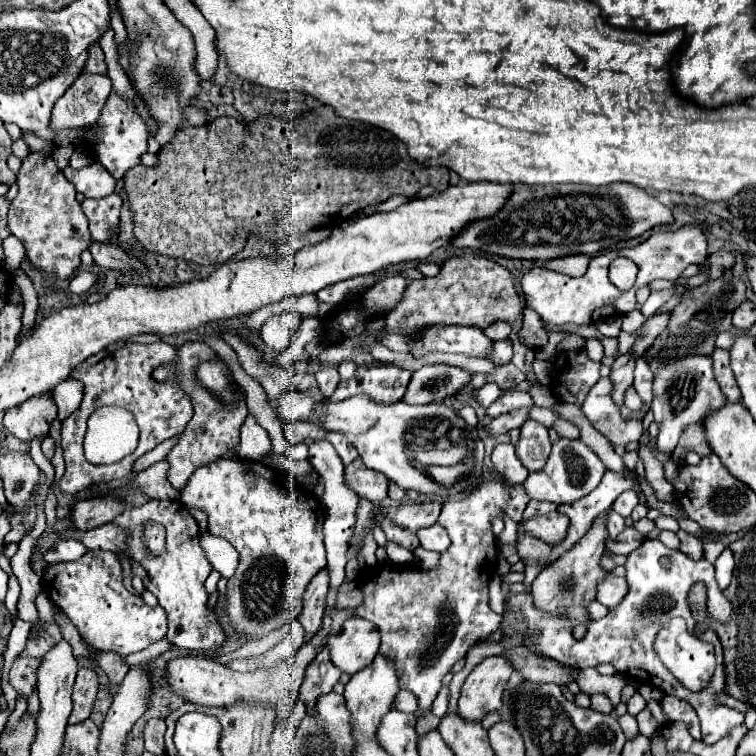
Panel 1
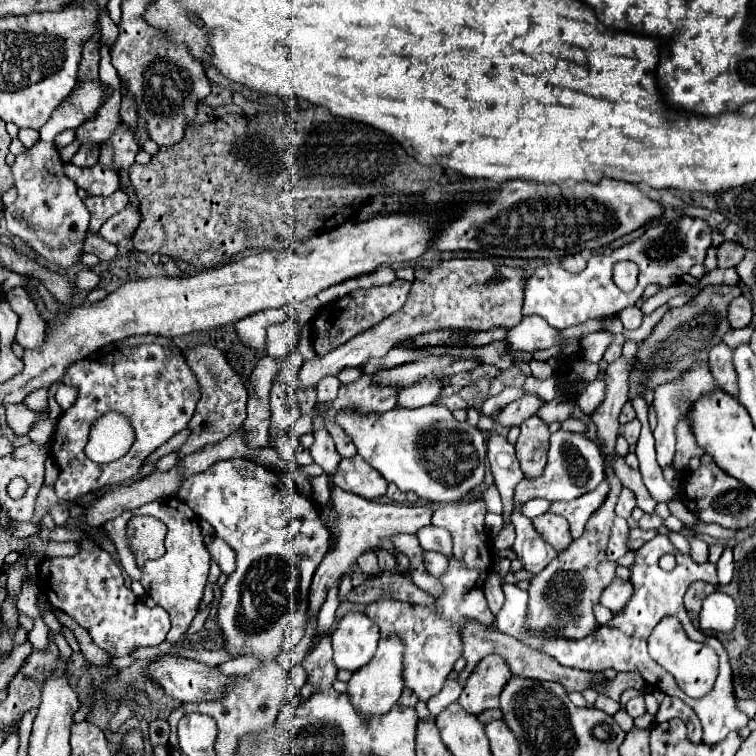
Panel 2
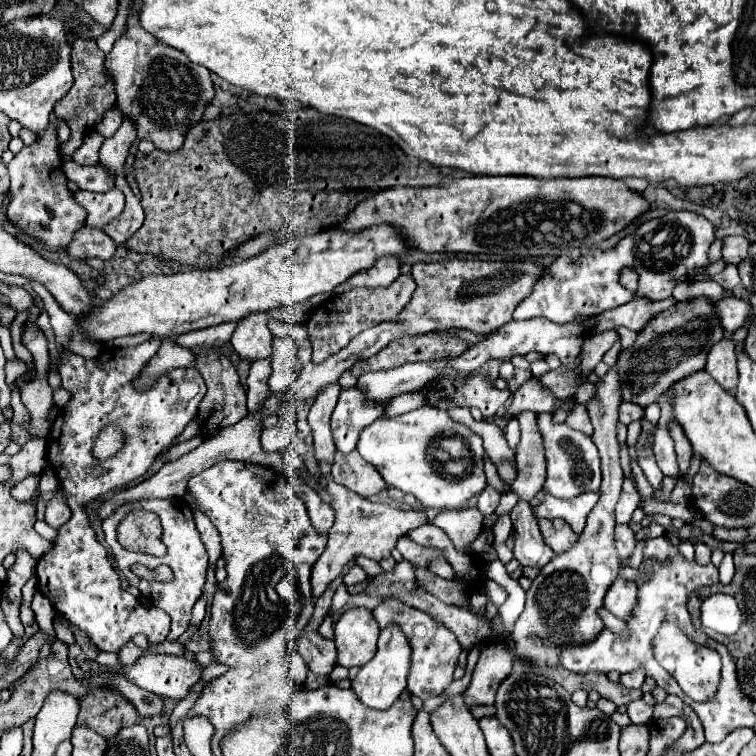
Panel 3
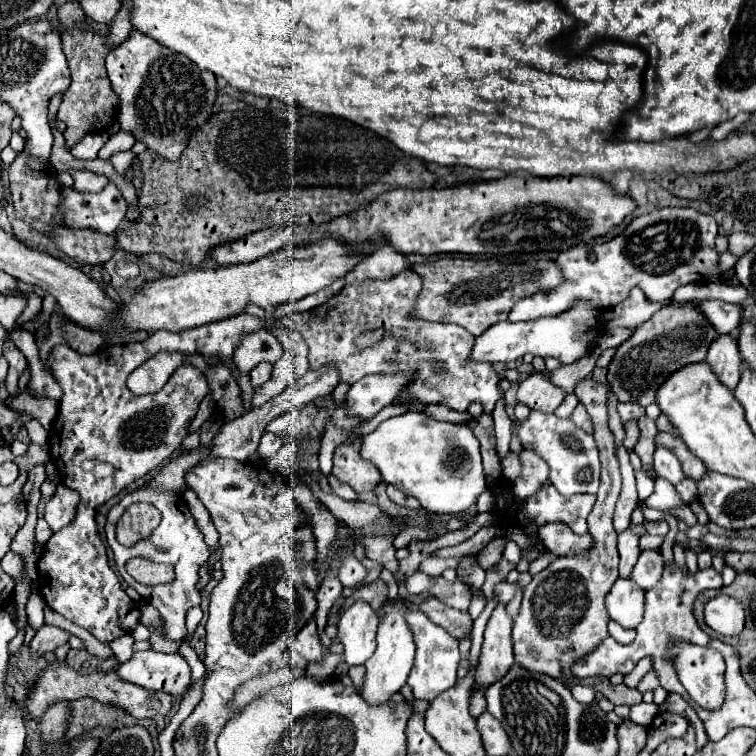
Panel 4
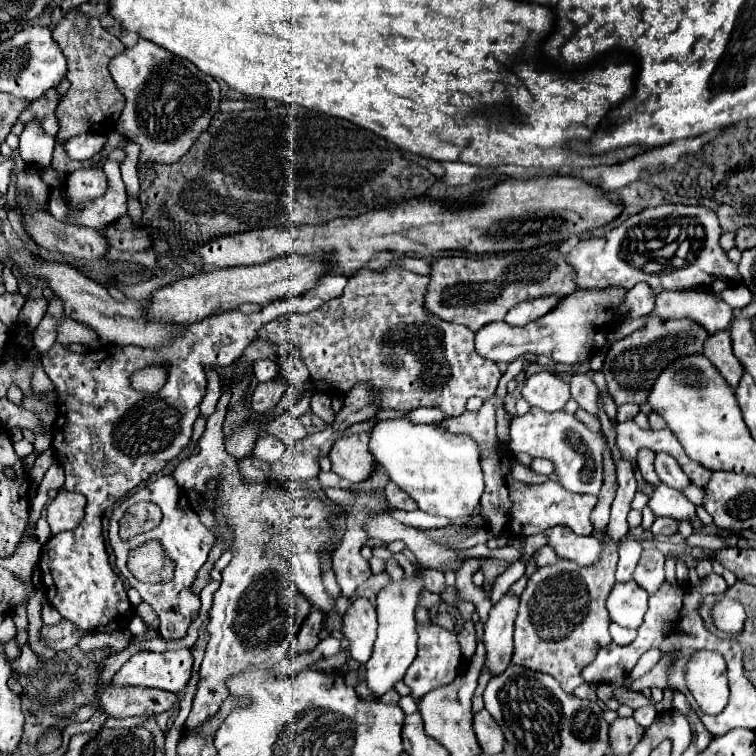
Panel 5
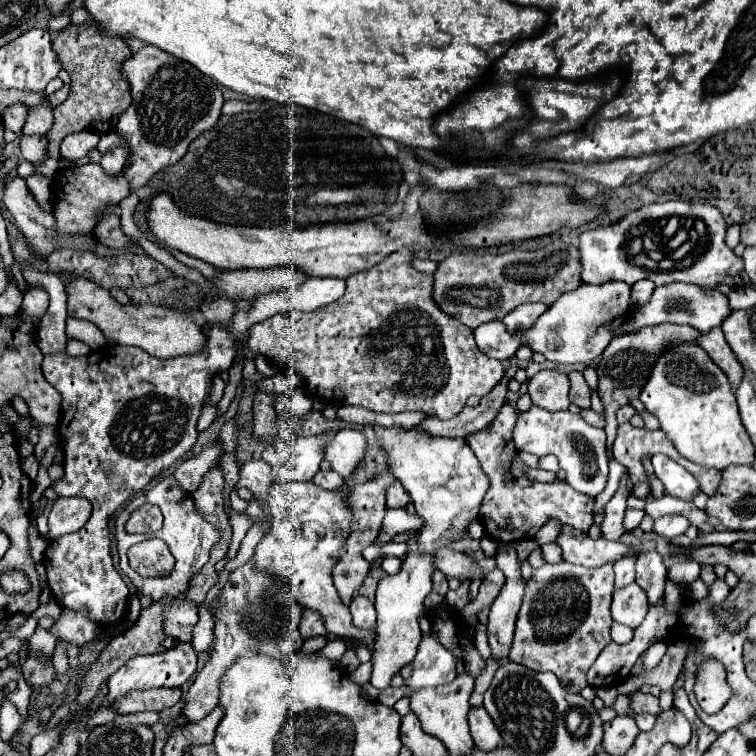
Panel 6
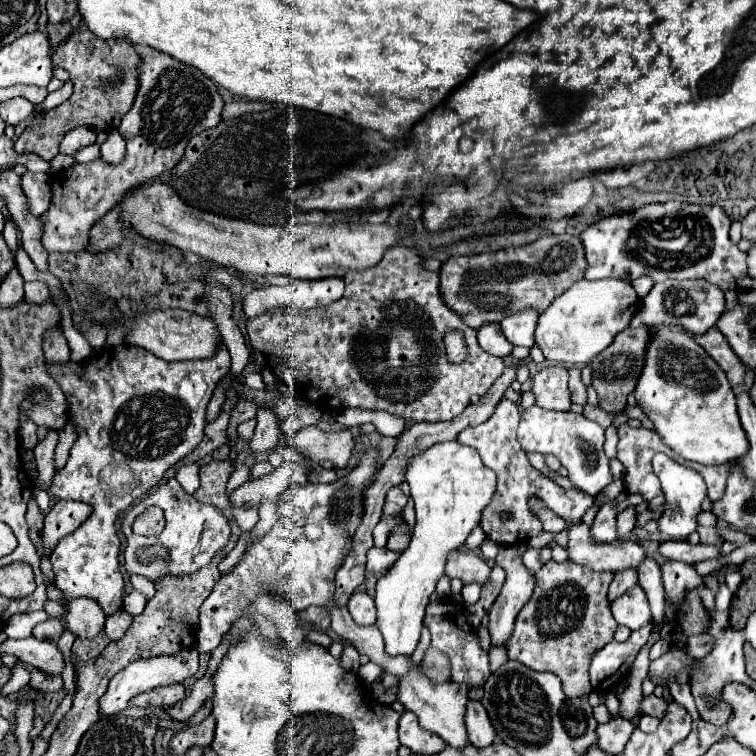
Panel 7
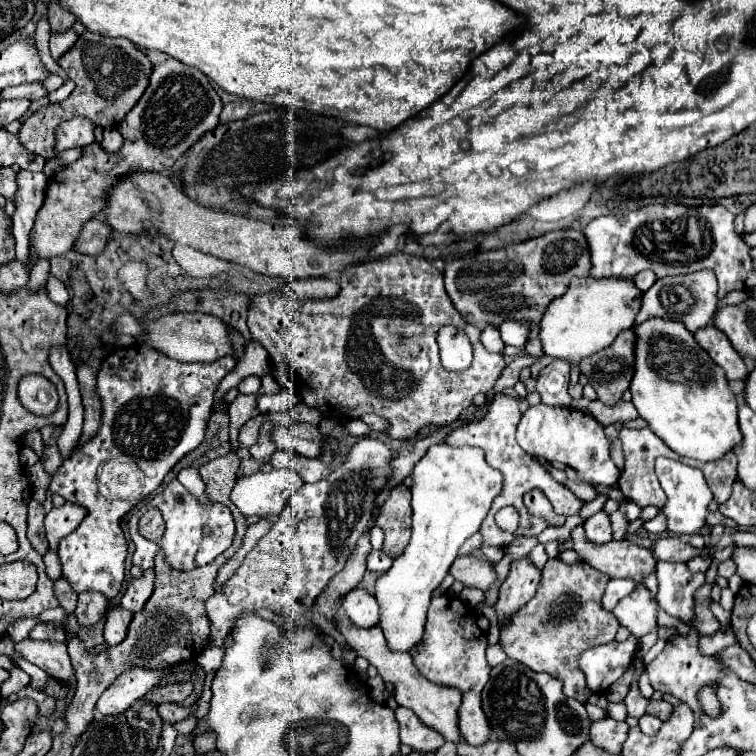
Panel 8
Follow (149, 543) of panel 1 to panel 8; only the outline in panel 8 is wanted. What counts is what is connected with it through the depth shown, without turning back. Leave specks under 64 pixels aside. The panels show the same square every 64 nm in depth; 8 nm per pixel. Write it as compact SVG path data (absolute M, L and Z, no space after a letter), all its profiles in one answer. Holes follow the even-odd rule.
M150 508L142 518L140 518L140 534L144 538L150 538L152 542L160 542L160 538L165 531L165 524L161 512L156 508Z

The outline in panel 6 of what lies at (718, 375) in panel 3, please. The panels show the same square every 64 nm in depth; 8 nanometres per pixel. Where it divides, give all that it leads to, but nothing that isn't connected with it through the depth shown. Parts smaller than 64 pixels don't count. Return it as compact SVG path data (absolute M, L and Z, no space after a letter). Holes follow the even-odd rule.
M712 328L712 332L708 334L702 334L698 340L696 340L706 352L708 356L724 370L724 374L728 376L730 380L730 386L732 390L736 390L742 382L742 376L744 376L744 368L742 364L738 362L738 358L734 356L732 348L728 346L724 334L720 328Z

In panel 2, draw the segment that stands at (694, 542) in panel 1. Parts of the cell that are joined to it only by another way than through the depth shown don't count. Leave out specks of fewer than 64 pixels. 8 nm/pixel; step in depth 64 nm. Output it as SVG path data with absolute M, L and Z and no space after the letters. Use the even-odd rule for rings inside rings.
M688 536L688 542L690 542L690 548L692 548L692 552L690 552L692 560L696 560L696 562L706 562L706 560L708 560L708 544L702 542L702 540L696 538L696 536Z

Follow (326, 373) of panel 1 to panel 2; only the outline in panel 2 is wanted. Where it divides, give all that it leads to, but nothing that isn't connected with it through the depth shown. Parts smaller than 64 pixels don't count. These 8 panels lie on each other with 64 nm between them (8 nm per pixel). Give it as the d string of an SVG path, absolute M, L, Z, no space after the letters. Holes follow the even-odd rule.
M324 378L324 380L320 380L320 384L316 386L316 392L318 392L316 408L332 402L336 398L336 394L338 394L338 388L340 388L338 378Z

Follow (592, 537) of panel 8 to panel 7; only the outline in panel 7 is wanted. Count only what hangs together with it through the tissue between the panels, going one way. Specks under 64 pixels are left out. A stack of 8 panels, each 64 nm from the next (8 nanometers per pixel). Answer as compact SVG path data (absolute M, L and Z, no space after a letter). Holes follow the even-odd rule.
M616 502L604 504L598 510L598 514L596 514L596 518L594 518L592 526L590 526L590 534L592 534L592 538L596 542L612 542L612 540L618 538L616 536L616 514L618 512L614 510L614 504Z

